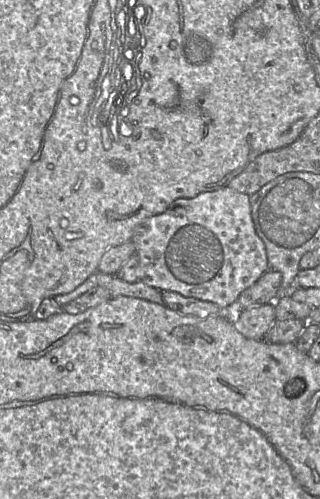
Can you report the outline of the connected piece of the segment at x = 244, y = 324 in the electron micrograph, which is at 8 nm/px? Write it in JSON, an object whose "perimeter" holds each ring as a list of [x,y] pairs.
{"perimeter":[[[266,303],[243,310],[224,311],[235,328],[246,338],[261,340],[276,321],[274,303]]]}

